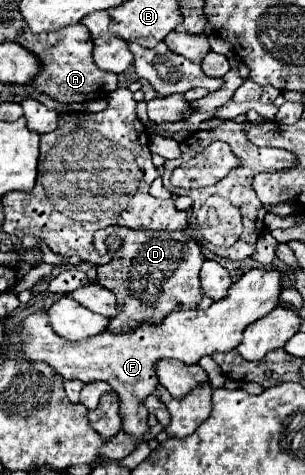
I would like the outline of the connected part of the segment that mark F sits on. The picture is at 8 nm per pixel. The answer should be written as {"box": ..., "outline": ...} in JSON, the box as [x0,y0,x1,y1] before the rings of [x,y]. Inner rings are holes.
{"box":[20,269,280,441],"outline":[[[252,269],[244,273],[228,291],[228,299],[212,303],[206,311],[202,309],[186,309],[174,311],[164,317],[158,325],[142,323],[134,331],[128,333],[110,333],[104,331],[100,335],[82,339],[82,341],[66,341],[52,331],[48,315],[44,311],[32,313],[24,319],[24,327],[20,327],[22,351],[28,361],[44,361],[64,379],[80,379],[82,383],[106,381],[120,399],[120,417],[122,429],[128,431],[142,441],[142,435],[148,431],[148,409],[144,407],[144,399],[156,389],[156,371],[154,365],[158,359],[178,359],[182,363],[194,365],[202,357],[212,355],[216,351],[228,353],[242,341],[244,329],[268,315],[280,301],[280,273],[276,269]]]}

